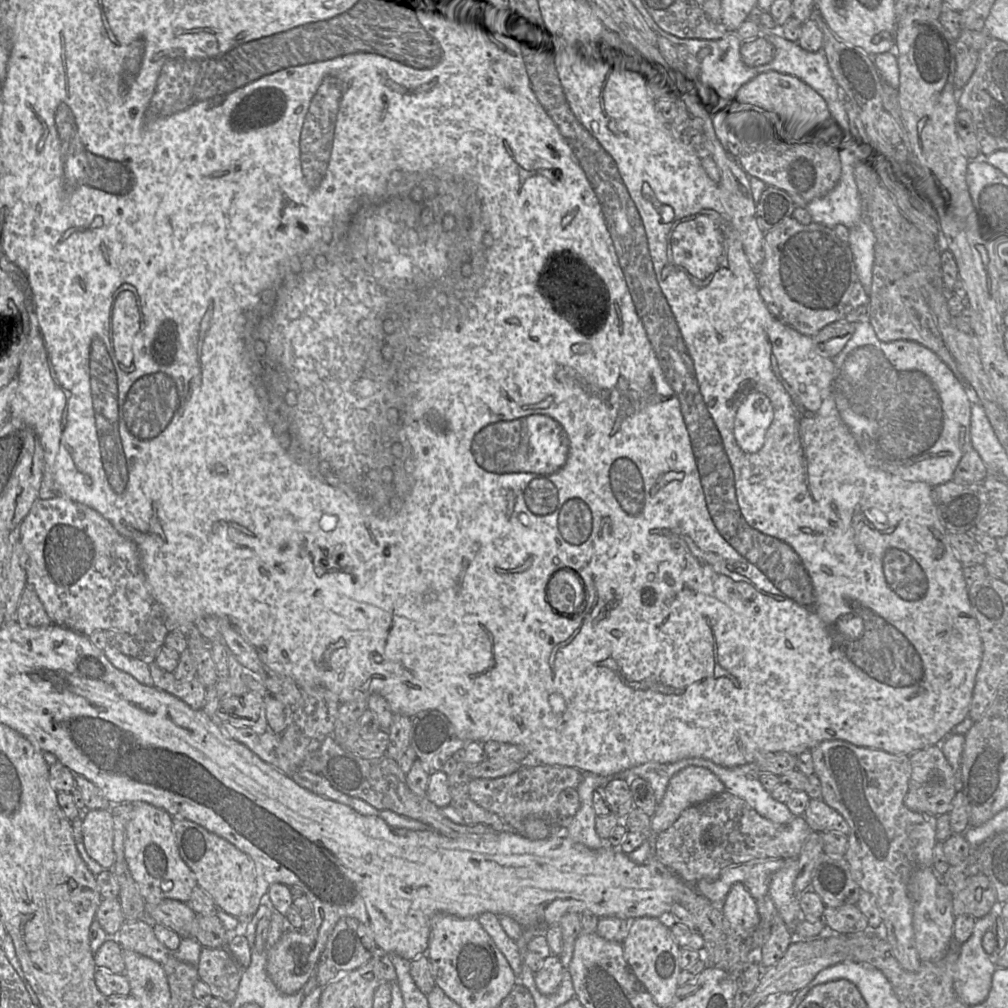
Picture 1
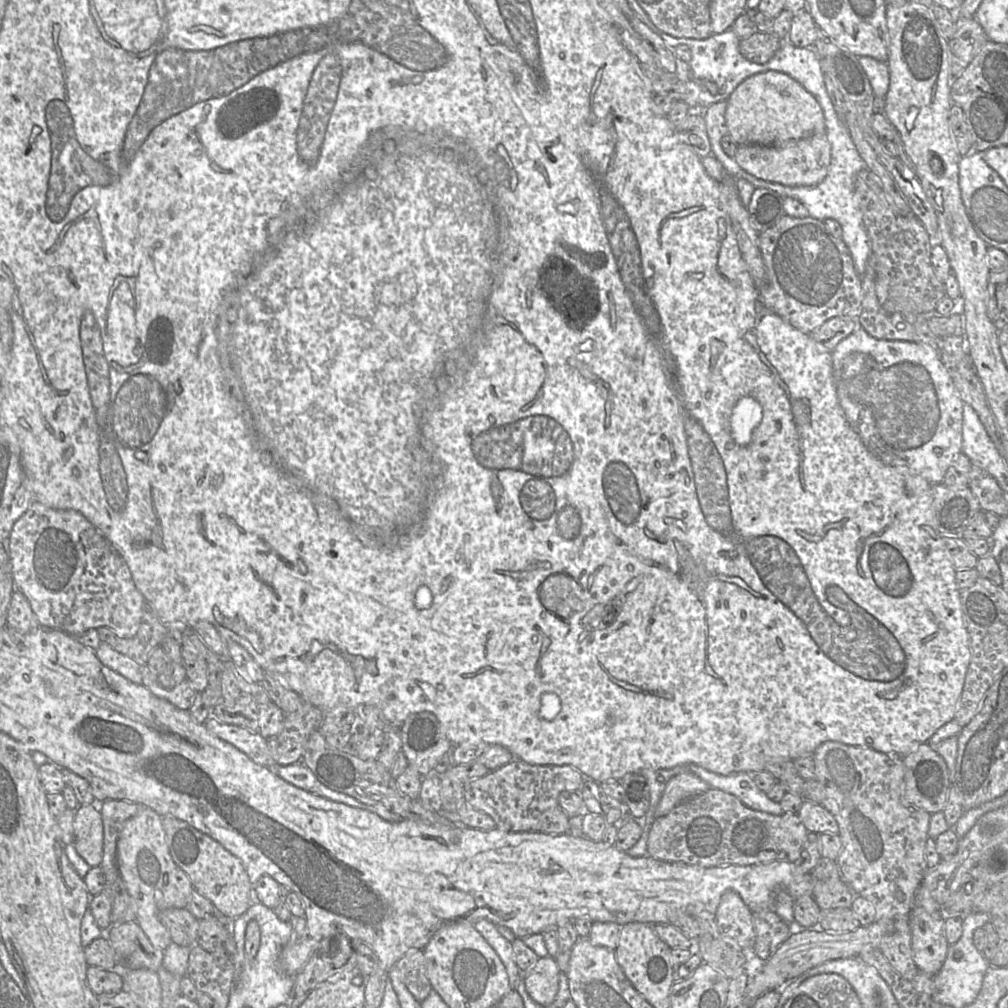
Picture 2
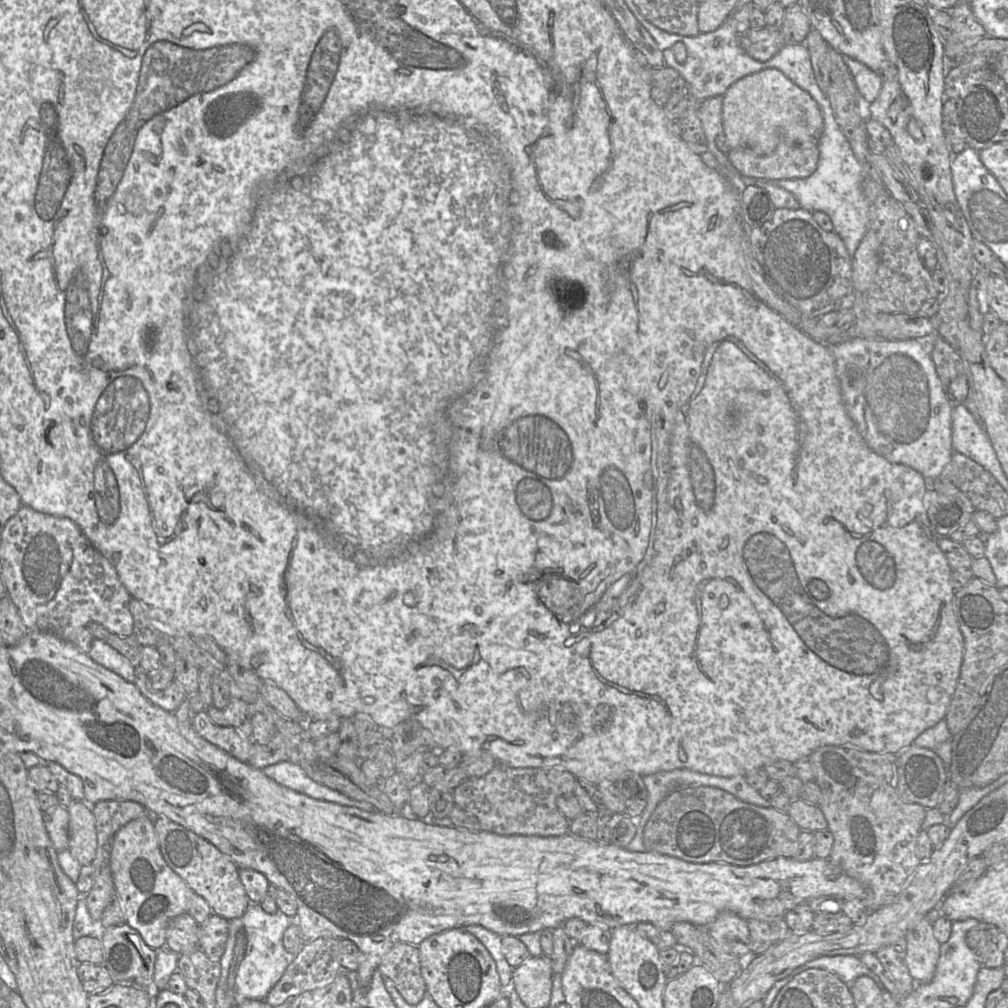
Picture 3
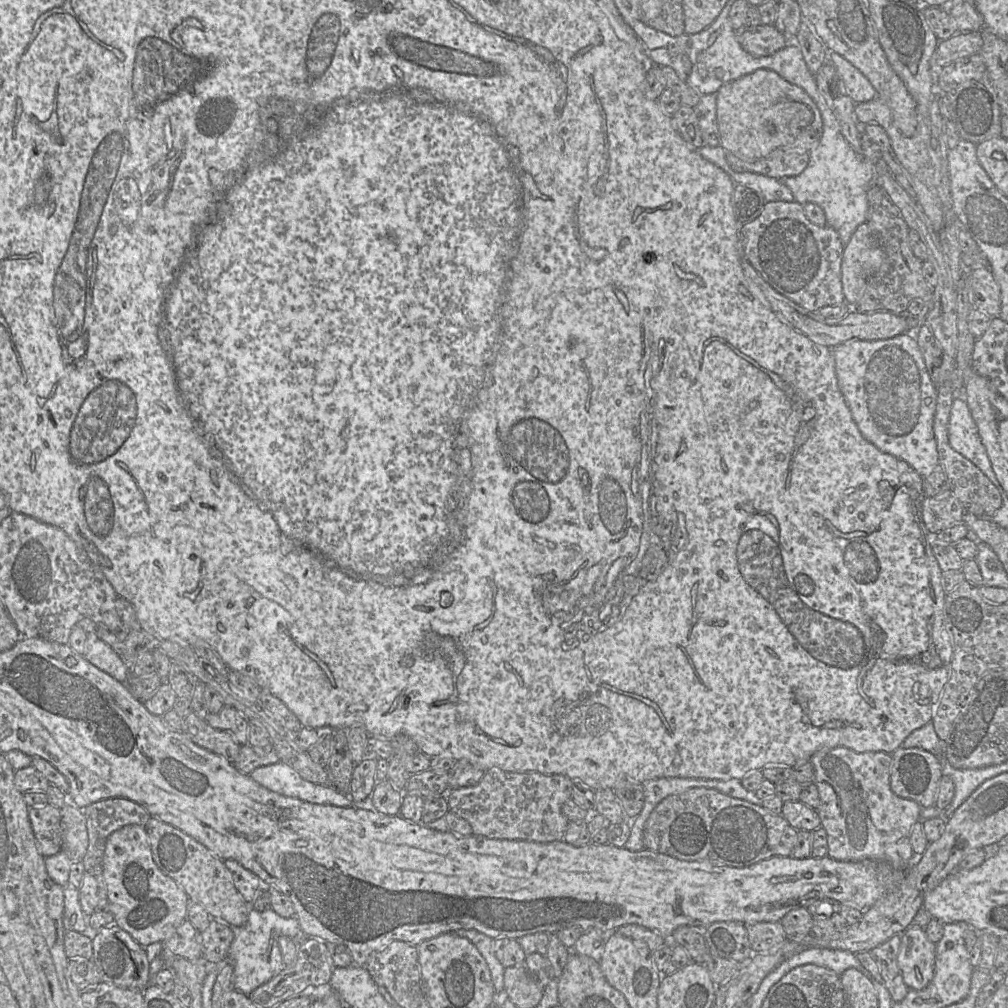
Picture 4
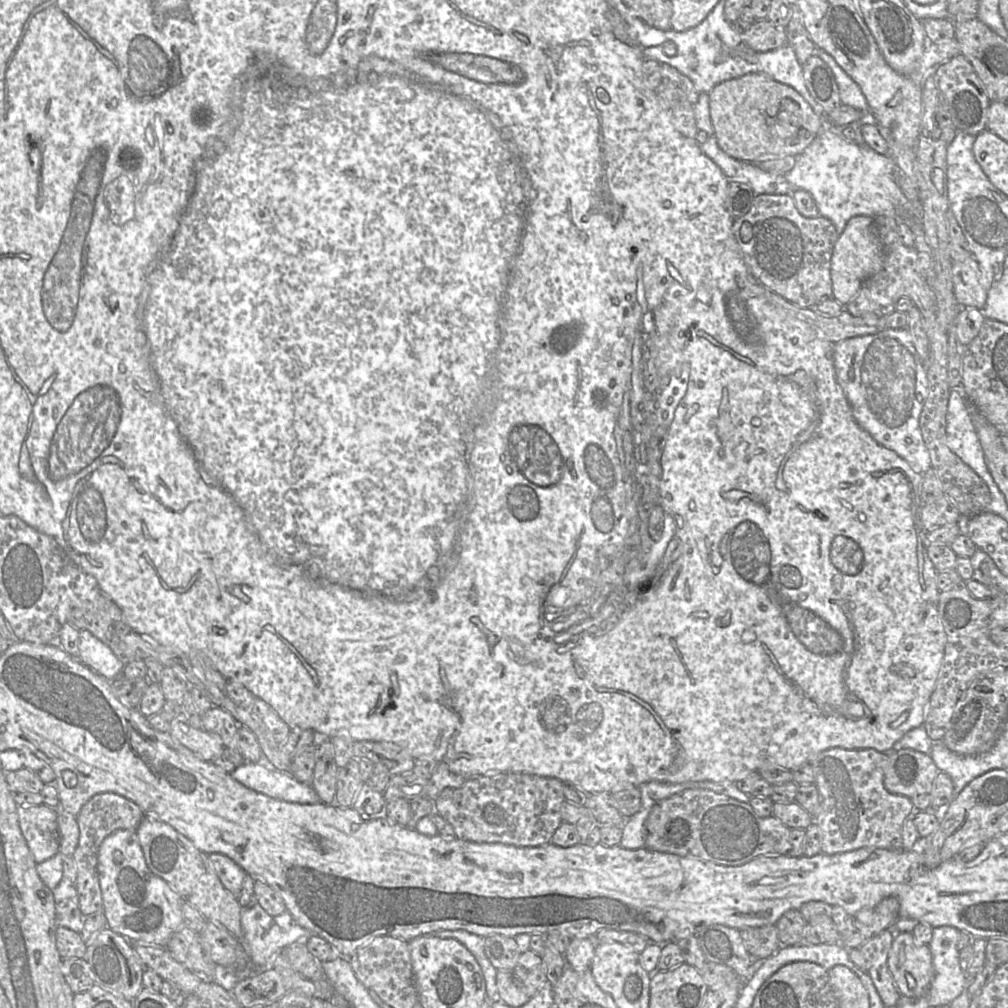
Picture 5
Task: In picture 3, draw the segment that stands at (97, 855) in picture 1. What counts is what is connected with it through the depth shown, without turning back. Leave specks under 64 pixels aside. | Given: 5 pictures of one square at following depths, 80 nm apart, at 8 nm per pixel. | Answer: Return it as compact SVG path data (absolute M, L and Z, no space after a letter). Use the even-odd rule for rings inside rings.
M73 801L67 810L69 813L68 850L82 866L91 865L98 844L92 806L85 801Z

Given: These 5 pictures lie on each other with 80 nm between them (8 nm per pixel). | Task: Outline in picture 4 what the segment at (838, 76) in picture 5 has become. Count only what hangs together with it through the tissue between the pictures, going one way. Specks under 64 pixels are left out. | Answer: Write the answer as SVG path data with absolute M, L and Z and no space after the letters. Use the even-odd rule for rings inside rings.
M829 52L831 61L843 80L849 97L856 103L866 103L877 97L877 92L863 73L841 55Z

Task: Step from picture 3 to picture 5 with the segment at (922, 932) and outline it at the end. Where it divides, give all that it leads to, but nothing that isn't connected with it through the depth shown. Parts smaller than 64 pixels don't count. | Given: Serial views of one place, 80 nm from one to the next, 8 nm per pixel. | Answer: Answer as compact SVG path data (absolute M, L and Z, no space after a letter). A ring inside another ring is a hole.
M912 932L895 933L887 960L894 983L901 996L921 997L933 978L930 947L917 944Z

